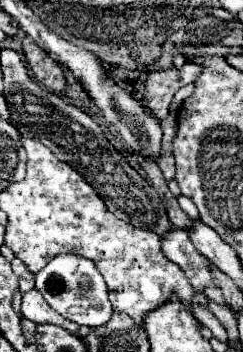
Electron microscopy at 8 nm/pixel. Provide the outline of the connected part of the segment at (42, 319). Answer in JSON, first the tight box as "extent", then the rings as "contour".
{"extent":[22,288,78,333],"contour":[[[36,288],[32,291],[24,293],[22,297],[22,315],[34,323],[56,323],[64,329],[68,329],[70,333],[78,333],[78,325],[72,323],[72,321],[66,321],[62,315],[58,315],[56,311],[52,311],[48,307],[48,303],[44,301],[42,293],[40,293]]]}

